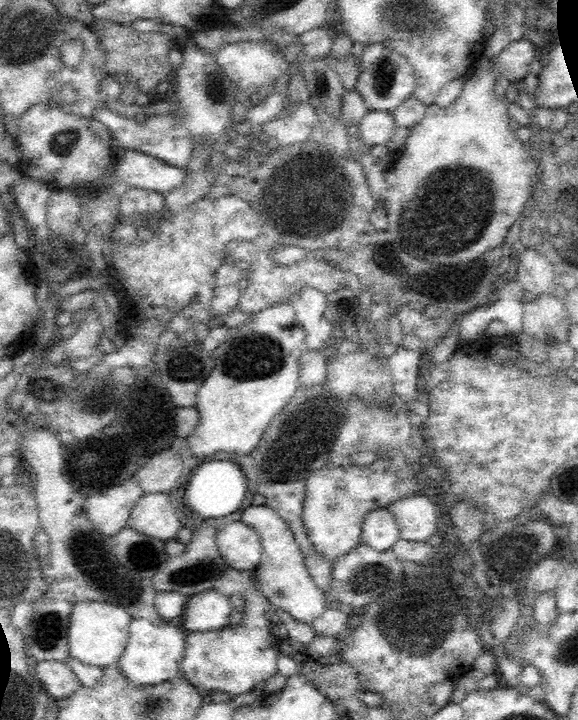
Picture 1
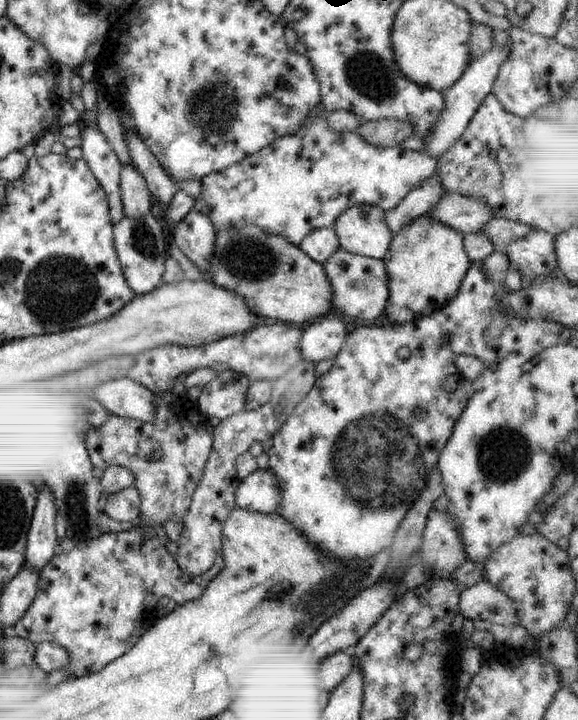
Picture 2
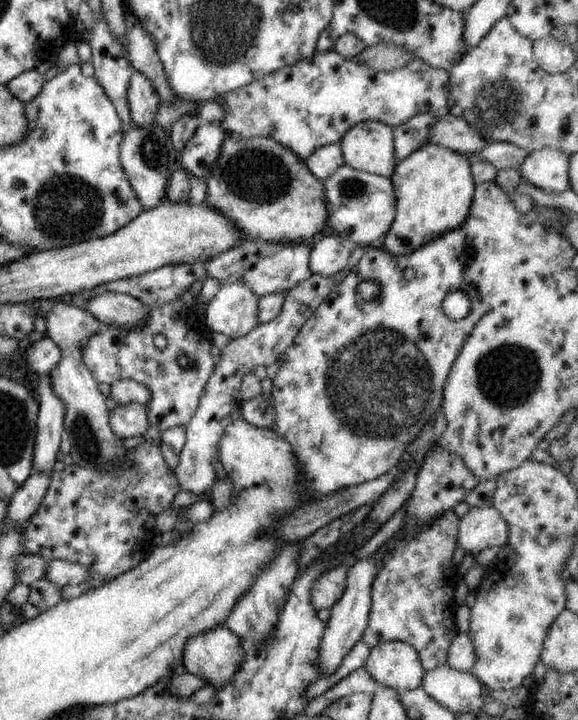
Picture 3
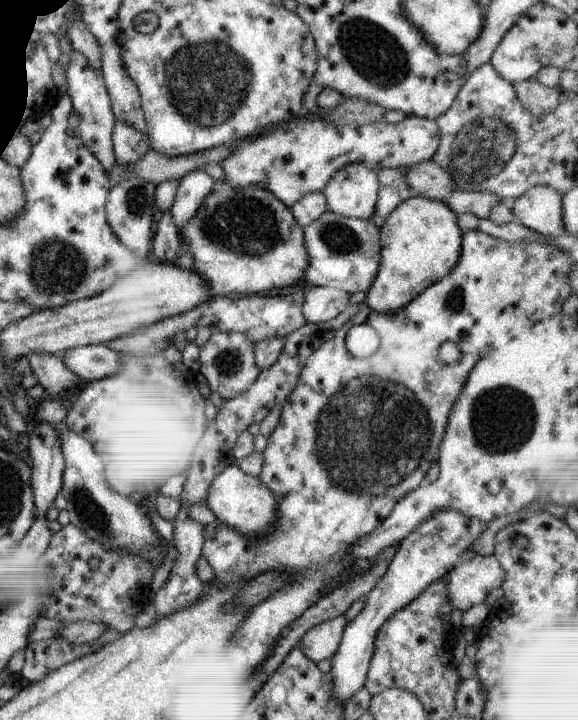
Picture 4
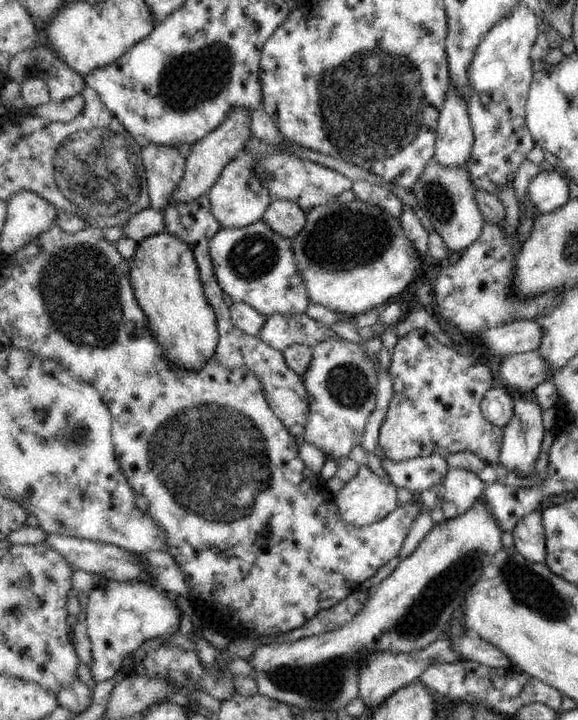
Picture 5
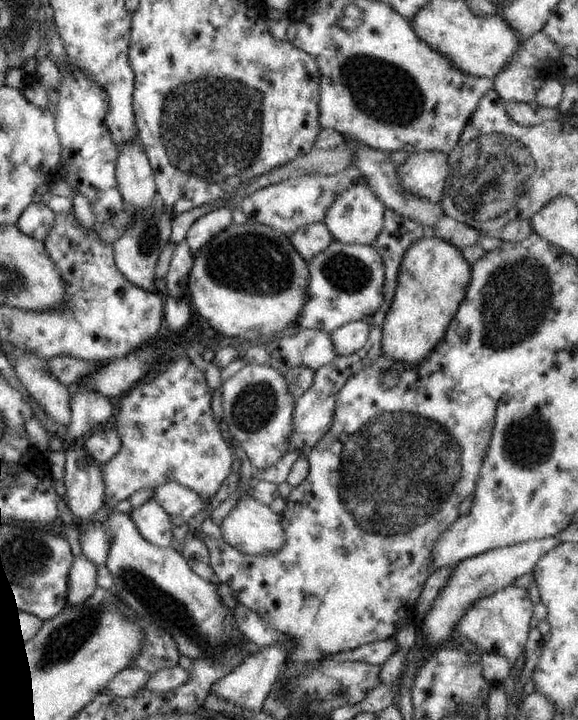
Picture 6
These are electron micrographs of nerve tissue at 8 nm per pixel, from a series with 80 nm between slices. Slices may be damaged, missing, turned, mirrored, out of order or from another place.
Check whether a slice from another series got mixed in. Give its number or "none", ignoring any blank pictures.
1

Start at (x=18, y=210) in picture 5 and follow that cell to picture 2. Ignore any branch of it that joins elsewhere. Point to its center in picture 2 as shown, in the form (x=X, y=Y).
(x=534, y=256)

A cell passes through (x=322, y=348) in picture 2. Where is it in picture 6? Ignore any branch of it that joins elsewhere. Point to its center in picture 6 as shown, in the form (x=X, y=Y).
(x=351, y=337)

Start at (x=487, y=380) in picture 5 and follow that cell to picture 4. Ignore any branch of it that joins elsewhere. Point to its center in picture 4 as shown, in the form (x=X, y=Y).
(x=105, y=409)

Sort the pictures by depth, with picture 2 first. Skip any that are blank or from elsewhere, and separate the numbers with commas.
2, 3, 4, 6, 5

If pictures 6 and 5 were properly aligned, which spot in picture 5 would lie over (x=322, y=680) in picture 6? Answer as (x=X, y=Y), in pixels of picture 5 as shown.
(x=300, y=664)

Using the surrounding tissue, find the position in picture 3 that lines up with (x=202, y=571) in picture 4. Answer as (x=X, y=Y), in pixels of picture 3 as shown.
(x=203, y=515)

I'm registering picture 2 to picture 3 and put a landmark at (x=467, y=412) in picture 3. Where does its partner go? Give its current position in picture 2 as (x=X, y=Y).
(x=462, y=490)

